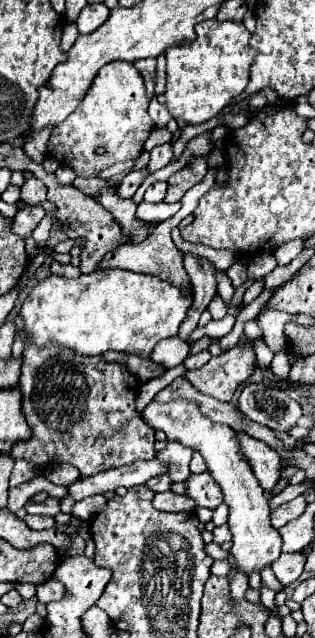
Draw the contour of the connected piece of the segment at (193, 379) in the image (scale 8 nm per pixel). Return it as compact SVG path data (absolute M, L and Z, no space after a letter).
M249 321L245 325L245 335L247 341L239 341L235 347L227 349L225 353L221 353L219 357L211 357L209 363L205 363L201 369L193 369L193 371L185 371L183 377L203 395L215 397L219 401L231 401L231 397L235 395L237 387L243 385L255 371L255 343L263 337L261 331L255 331L255 321Z

